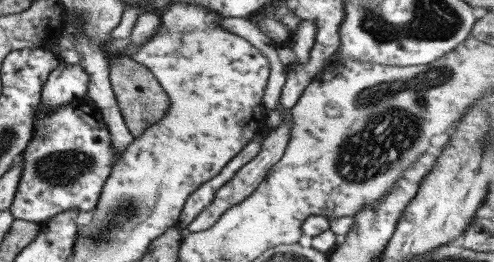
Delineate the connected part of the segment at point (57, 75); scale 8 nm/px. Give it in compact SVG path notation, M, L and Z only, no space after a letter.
M60 59L59 65L50 73L41 91L42 112L48 116L72 99L87 95L88 73L80 65L71 65Z

